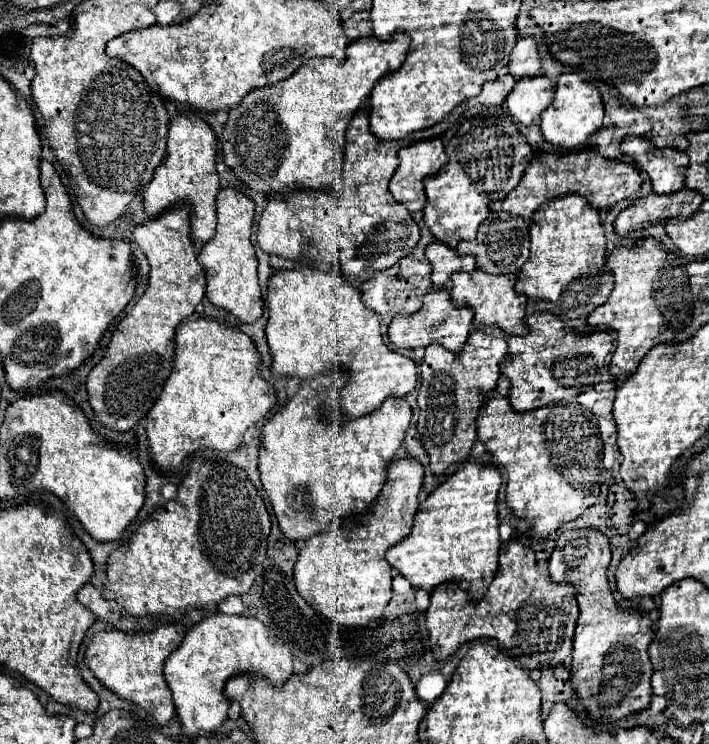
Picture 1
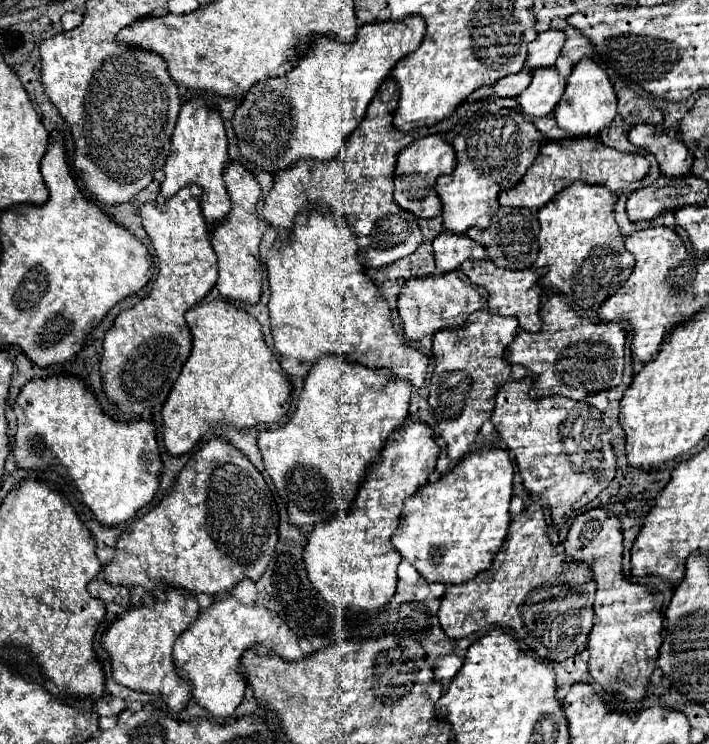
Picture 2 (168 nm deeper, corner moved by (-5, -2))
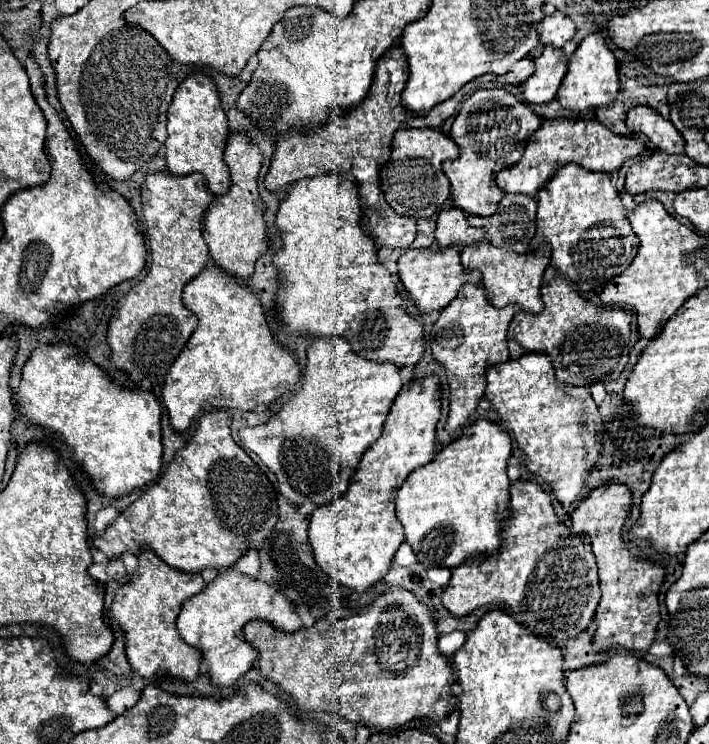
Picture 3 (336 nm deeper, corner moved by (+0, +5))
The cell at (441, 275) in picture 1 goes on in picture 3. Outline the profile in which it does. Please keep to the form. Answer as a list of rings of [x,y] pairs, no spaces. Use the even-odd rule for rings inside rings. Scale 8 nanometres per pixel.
[[[457,207],[443,209],[437,217],[435,239],[437,239],[439,247],[449,247],[453,243],[467,245],[467,243],[475,243],[475,239],[483,239],[483,237],[485,237],[483,229],[471,227],[467,223],[467,215]]]

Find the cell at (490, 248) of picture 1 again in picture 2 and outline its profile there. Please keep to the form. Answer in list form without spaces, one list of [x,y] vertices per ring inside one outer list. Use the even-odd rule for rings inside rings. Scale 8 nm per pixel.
[[[500,208],[494,216],[492,216],[492,224],[486,230],[480,228],[470,228],[466,232],[468,238],[472,238],[474,242],[480,242],[486,252],[488,258],[500,266],[500,268],[508,268],[508,270],[526,270],[534,264],[536,256],[538,256],[538,218],[532,210],[528,208]]]

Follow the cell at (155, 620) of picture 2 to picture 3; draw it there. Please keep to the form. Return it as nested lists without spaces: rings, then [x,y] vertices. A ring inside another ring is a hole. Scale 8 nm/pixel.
[[[145,549],[139,555],[139,569],[129,579],[129,583],[119,587],[111,605],[111,615],[125,631],[127,637],[125,653],[135,673],[139,673],[141,677],[173,675],[183,681],[193,681],[197,677],[203,659],[201,651],[187,645],[179,637],[175,621],[181,603],[199,593],[203,587],[205,581],[201,573],[177,571],[167,563],[163,563],[163,559],[157,559],[157,555],[149,549]]]

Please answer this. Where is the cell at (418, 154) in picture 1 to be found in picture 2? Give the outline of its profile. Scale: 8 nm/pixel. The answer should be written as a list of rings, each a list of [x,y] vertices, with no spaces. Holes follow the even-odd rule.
[[[426,136],[416,140],[412,146],[404,148],[398,154],[398,162],[396,162],[396,172],[394,172],[394,200],[400,208],[408,208],[412,214],[416,214],[418,218],[434,218],[440,214],[442,204],[440,198],[434,190],[436,178],[442,174],[450,174],[454,170],[456,164],[456,156],[454,156],[454,148],[444,142],[438,136]]]

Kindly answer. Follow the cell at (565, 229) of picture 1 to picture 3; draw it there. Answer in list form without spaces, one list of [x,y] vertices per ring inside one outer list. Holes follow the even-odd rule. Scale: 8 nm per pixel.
[[[565,165],[547,185],[541,187],[541,191],[537,193],[537,203],[537,233],[531,239],[531,249],[537,249],[541,243],[549,243],[553,249],[551,265],[569,281],[575,281],[575,285],[587,283],[591,287],[605,287],[635,259],[639,239],[629,225],[627,211],[621,203],[619,189],[611,183],[611,175],[587,171],[581,165]]]

